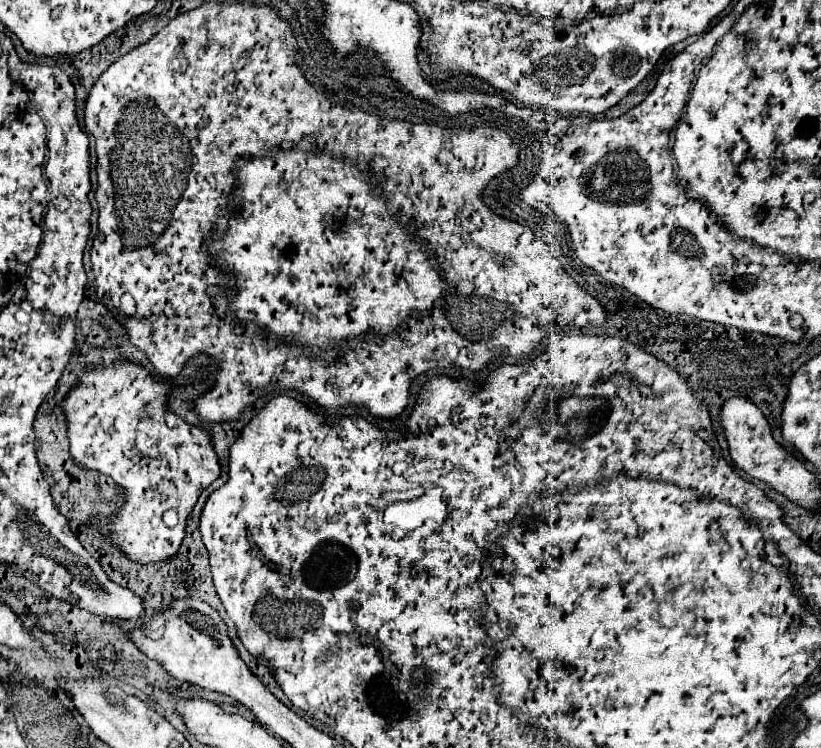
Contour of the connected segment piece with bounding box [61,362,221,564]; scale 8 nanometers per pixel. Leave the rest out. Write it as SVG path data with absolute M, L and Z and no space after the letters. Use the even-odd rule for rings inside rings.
M117 362L117 364L111 364L111 366L105 366L105 368L85 368L81 374L79 374L79 382L67 392L67 396L63 398L61 402L61 410L65 414L65 420L67 420L67 438L69 438L69 450L71 450L71 458L75 462L75 466L83 468L83 470L97 470L99 474L105 474L105 476L111 476L115 480L115 484L119 488L125 490L125 504L121 506L121 510L113 516L113 520L109 518L109 522L101 524L101 536L109 538L111 540L111 546L119 552L123 552L129 560L133 562L139 562L139 564L155 564L155 562L165 562L169 558L175 558L177 556L177 550L185 538L185 522L191 514L191 510L195 508L195 502L199 498L199 494L213 482L219 478L221 474L221 466L219 466L219 458L215 454L215 448L213 448L213 442L211 442L211 436L199 428L199 426L191 426L187 424L181 416L177 416L175 412L169 410L169 394L171 394L173 386L171 384L163 384L163 382L155 382L153 376L139 364L139 362ZM167 510L177 510L177 516L179 516L179 522L175 526L167 526L163 522L163 514Z

